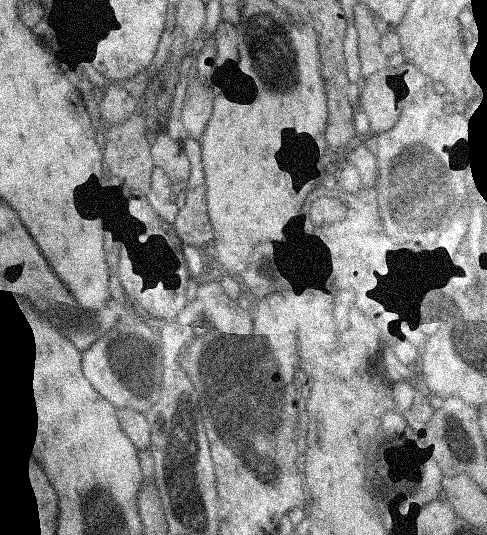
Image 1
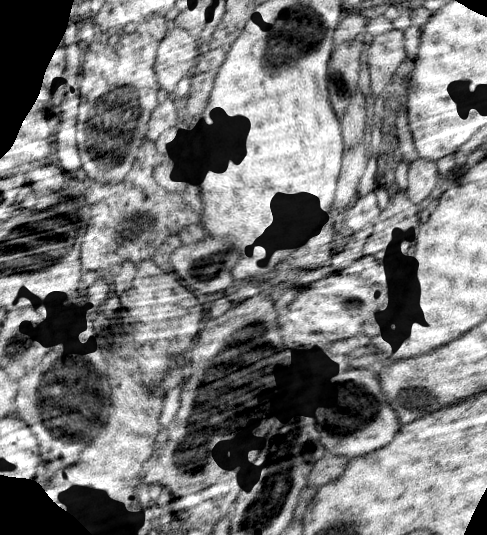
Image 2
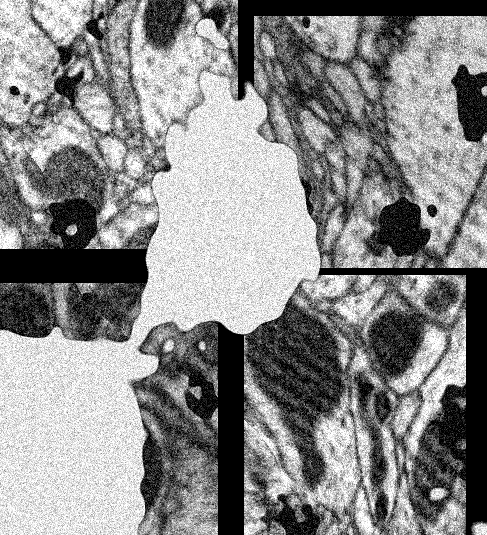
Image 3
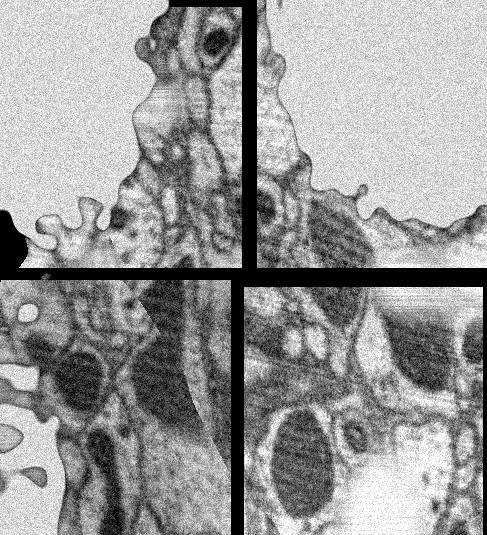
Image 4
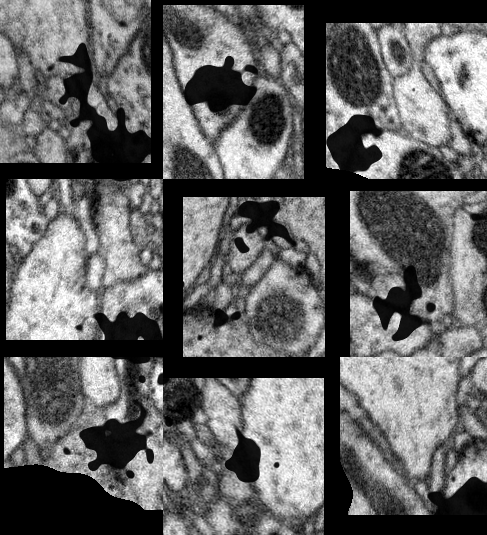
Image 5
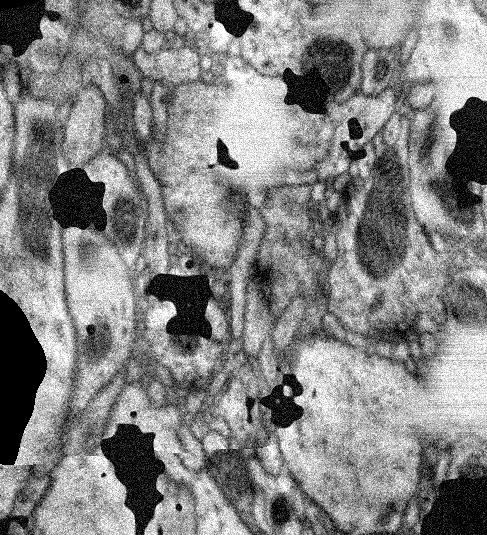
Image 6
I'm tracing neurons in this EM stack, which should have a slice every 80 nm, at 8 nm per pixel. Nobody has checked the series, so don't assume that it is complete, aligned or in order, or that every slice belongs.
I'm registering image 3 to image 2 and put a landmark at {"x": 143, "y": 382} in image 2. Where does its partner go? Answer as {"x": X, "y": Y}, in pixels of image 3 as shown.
{"x": 176, "y": 396}

